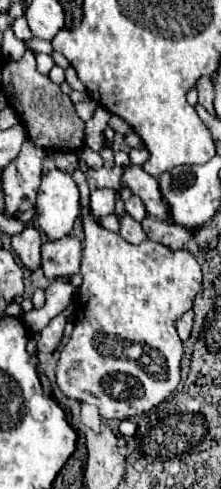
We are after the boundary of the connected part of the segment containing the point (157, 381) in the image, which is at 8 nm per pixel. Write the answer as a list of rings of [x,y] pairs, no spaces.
[[[90,205],[82,207],[82,217],[86,239],[80,273],[84,281],[76,301],[74,331],[56,367],[56,383],[66,397],[98,407],[100,417],[128,419],[160,405],[178,387],[184,351],[174,325],[188,309],[192,309],[194,297],[202,289],[202,271],[196,257],[186,249],[172,251],[154,241],[132,245],[120,235],[96,225]]]

